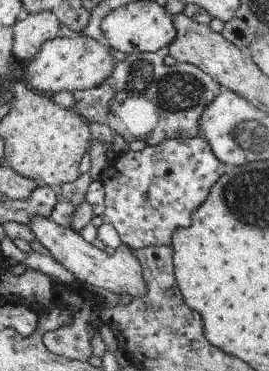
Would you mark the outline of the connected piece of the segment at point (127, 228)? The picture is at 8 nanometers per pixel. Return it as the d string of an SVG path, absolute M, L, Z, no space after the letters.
M201 135L163 139L163 143L146 145L141 151L129 150L127 153L117 153L111 161L106 161L99 182L104 192L103 220L115 229L120 243L130 250L148 246L170 246L173 231L177 227L189 227L193 211L208 197L210 188L227 168L213 156L209 145Z

